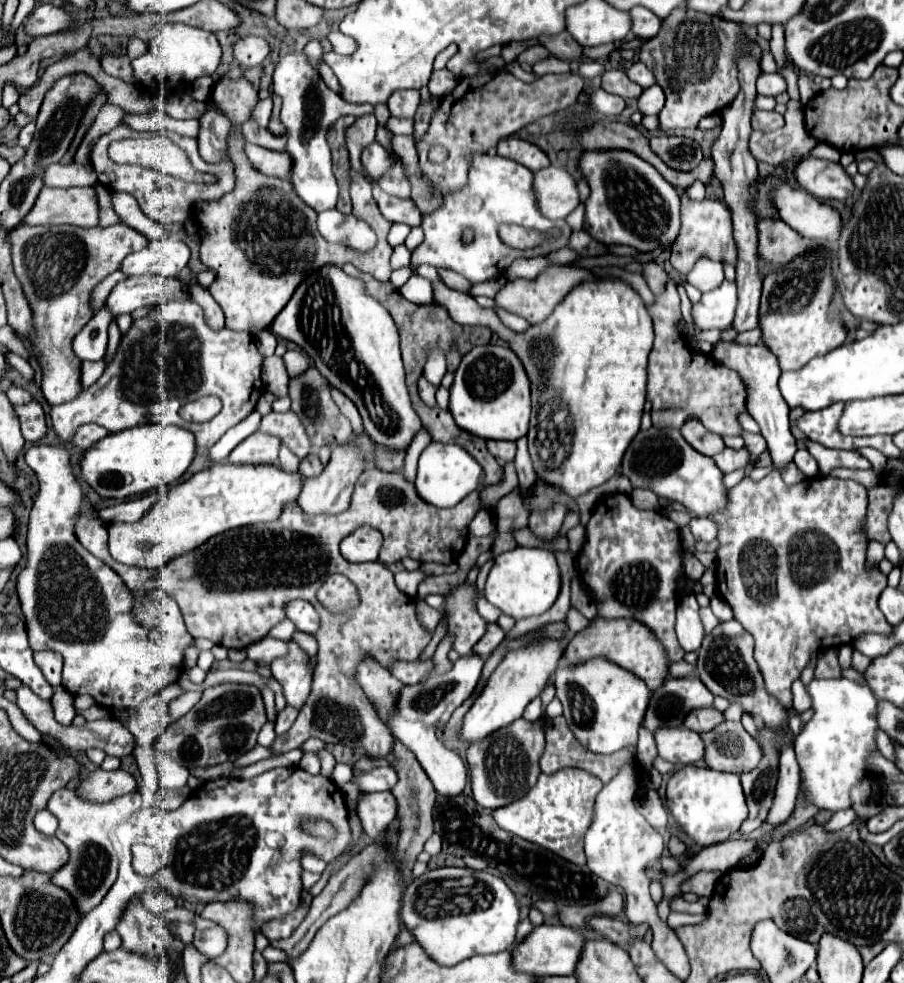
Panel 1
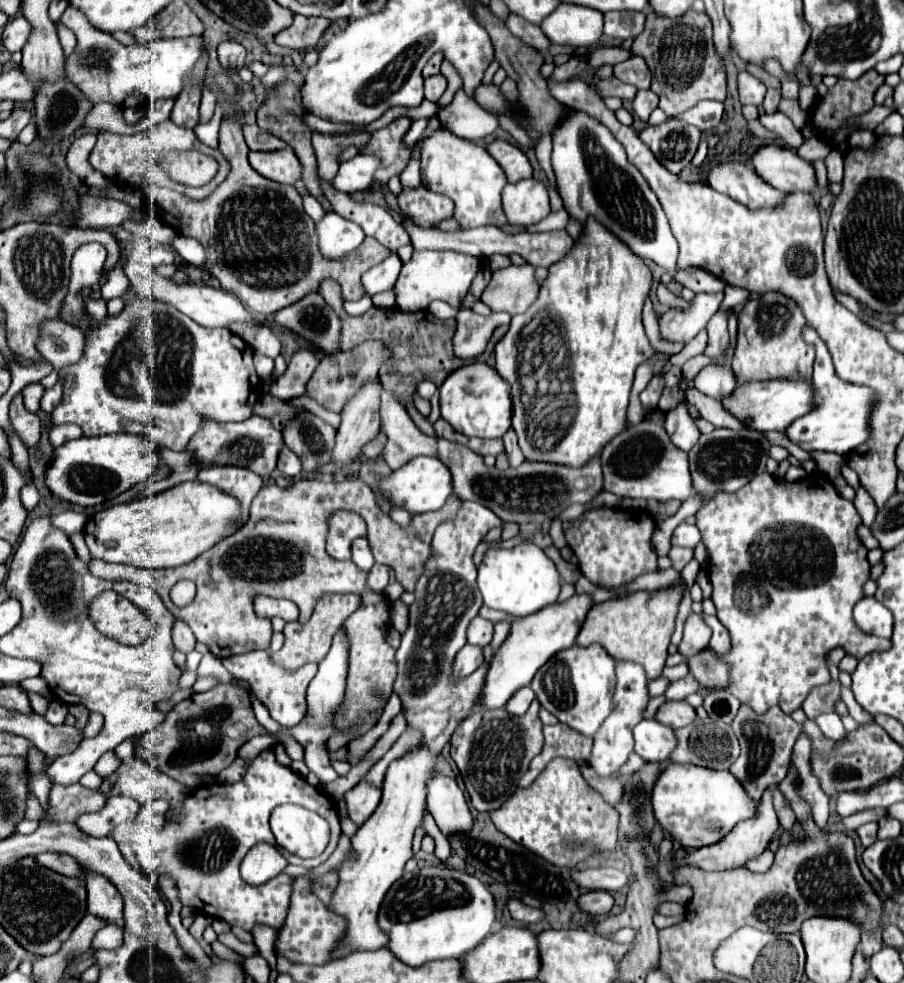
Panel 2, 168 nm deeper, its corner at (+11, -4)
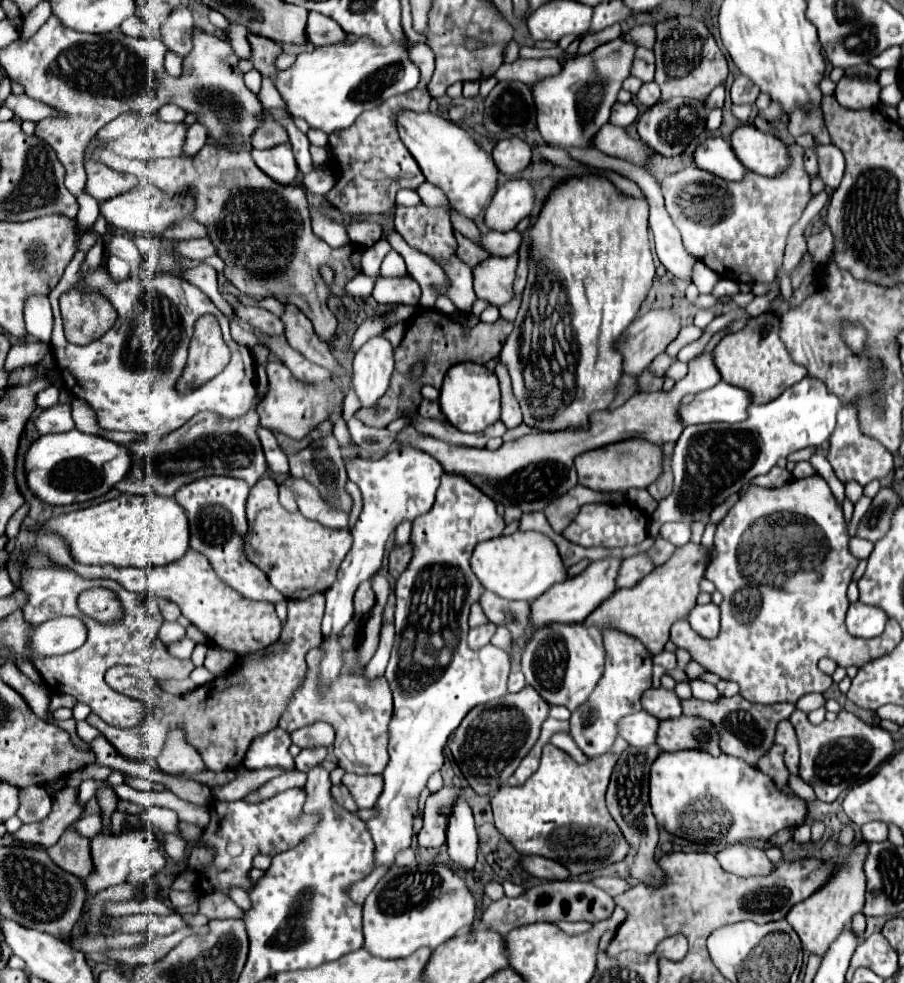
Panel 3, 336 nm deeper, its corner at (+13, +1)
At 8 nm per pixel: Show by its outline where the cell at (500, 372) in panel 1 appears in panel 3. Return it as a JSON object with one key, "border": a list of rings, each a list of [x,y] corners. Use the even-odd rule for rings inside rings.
{"border":[[[462,362],[452,366],[440,388],[440,410],[446,420],[462,432],[484,432],[500,420],[500,382],[494,370],[476,362]]]}

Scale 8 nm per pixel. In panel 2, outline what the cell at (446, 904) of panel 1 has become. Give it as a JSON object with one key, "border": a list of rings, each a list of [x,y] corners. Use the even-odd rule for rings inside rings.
{"border":[[[424,867],[416,873],[404,873],[402,879],[388,889],[378,913],[378,925],[388,935],[386,947],[392,951],[396,959],[412,967],[436,959],[460,959],[462,955],[472,951],[486,935],[492,933],[494,919],[494,899],[488,893],[488,889],[474,875],[446,867]]]}

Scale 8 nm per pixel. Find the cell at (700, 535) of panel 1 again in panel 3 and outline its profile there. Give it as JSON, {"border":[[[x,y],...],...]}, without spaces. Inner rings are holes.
{"border":[[[670,522],[660,528],[660,536],[674,546],[684,546],[690,542],[690,524],[688,522]]]}

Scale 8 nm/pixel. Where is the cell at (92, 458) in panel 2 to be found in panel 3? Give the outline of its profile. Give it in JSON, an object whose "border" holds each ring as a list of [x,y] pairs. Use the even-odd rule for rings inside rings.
{"border":[[[70,430],[66,434],[40,436],[26,452],[28,486],[32,492],[52,506],[86,502],[104,496],[112,490],[130,470],[132,454],[124,444],[112,442],[102,436]]]}

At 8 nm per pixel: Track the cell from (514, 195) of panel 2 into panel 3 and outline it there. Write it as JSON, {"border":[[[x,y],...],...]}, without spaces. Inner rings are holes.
{"border":[[[522,178],[506,180],[504,184],[498,186],[490,206],[486,208],[484,222],[490,230],[496,232],[514,230],[516,224],[532,212],[534,202],[536,202],[534,188],[528,180]]]}

